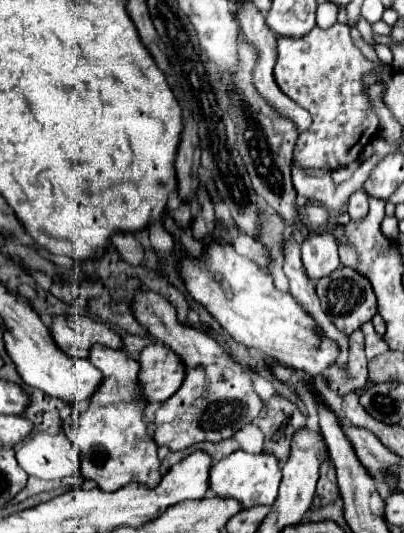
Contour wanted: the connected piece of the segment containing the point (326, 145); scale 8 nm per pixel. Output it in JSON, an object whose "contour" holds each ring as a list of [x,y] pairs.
{"contour":[[[340,22],[328,30],[314,26],[310,34],[300,38],[278,36],[276,82],[288,98],[306,108],[312,116],[310,128],[300,132],[294,146],[294,164],[298,168],[342,168],[352,164],[364,150],[354,146],[370,144],[378,132],[378,116],[364,92],[366,84],[362,84],[362,74],[368,70],[376,70],[376,66],[352,44],[350,28]]]}

